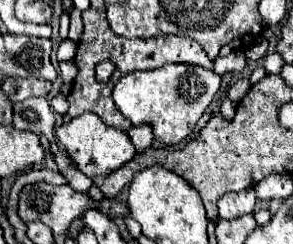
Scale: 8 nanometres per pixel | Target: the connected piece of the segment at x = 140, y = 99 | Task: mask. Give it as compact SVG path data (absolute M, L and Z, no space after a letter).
M164 65L150 71L134 71L126 75L114 87L114 103L132 125L148 123L152 127L154 139L166 145L184 141L200 115L212 103L220 87L220 75L198 65Z

